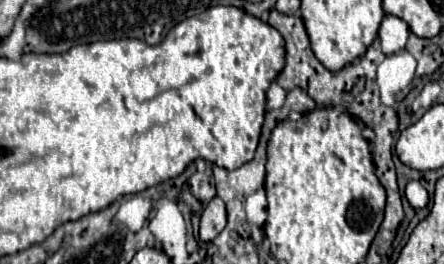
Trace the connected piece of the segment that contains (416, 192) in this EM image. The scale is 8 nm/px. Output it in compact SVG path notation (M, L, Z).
M412 180L406 185L406 197L414 209L422 209L428 205L428 191L418 180Z

